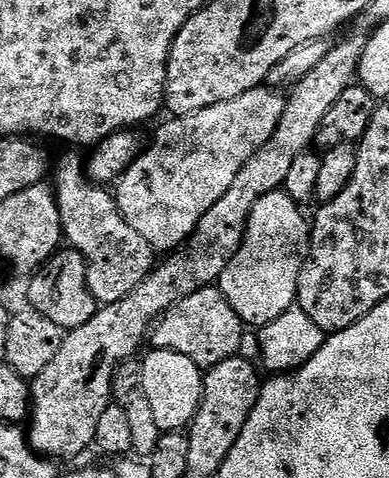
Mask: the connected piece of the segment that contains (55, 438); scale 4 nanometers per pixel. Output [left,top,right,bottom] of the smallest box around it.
[29,34,367,460]

